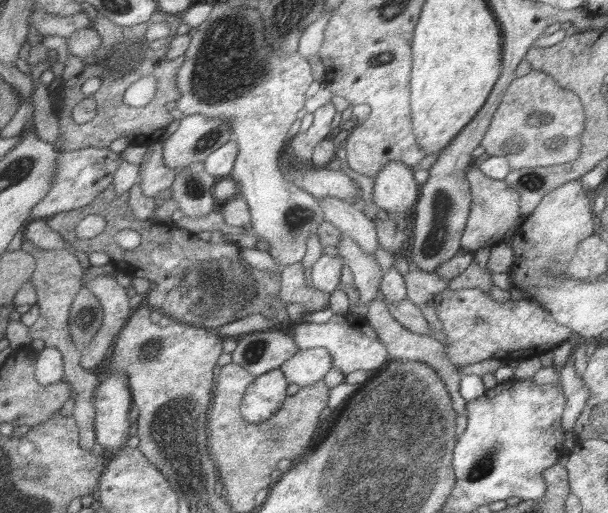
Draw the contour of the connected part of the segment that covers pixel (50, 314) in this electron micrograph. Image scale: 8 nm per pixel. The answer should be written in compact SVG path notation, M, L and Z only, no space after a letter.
M29 241L21 243L21 251L29 253L35 257L35 271L33 271L33 287L37 291L37 307L39 307L39 317L37 321L29 327L27 335L31 341L41 339L45 347L53 347L61 353L63 357L63 379L61 383L67 383L75 391L75 409L73 417L79 427L79 445L83 449L91 449L95 443L95 405L93 405L93 393L101 381L101 377L95 371L87 371L81 367L81 351L75 349L71 335L69 335L69 311L75 295L83 287L83 275L85 269L79 265L79 261L71 255L71 251L55 249L55 251L43 251L39 247L33 247Z

